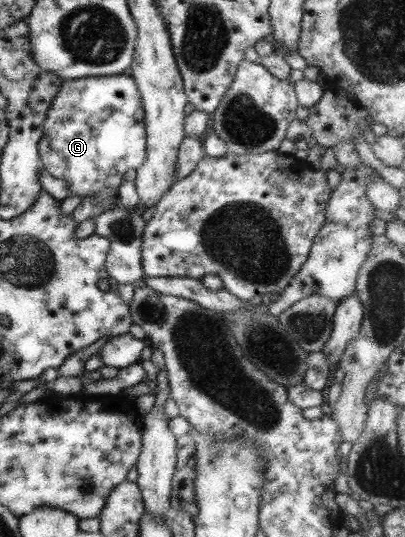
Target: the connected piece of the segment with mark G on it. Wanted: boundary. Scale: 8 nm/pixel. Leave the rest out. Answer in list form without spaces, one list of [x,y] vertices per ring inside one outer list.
[[[121,74],[63,80],[49,102],[36,147],[43,170],[67,184],[61,197],[83,199],[103,188],[115,191],[129,169],[145,162],[144,111],[133,78]]]

